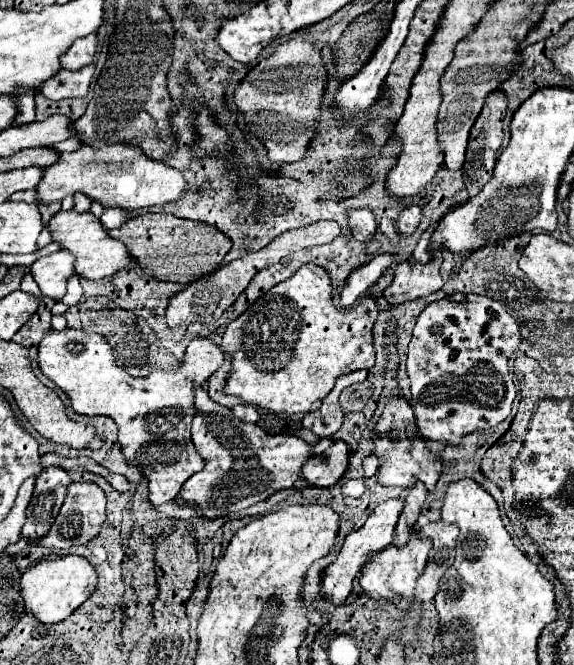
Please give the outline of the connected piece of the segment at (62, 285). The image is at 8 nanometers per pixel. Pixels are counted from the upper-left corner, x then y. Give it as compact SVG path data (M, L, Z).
M60 249L48 257L40 257L30 265L34 281L42 289L42 295L58 301L66 293L66 283L74 275L74 255Z

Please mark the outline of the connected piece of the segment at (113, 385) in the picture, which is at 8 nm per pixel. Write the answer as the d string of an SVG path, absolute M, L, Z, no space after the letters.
M66 329L64 333L50 331L38 347L38 365L40 371L54 381L72 403L72 409L76 413L86 411L88 415L106 415L112 417L118 425L118 443L122 447L122 455L128 465L142 471L142 475L148 479L150 487L150 503L162 505L170 499L176 499L182 485L188 481L190 475L202 469L204 461L200 453L194 449L194 443L190 441L190 415L194 415L194 399L192 399L192 385L202 385L224 361L222 349L212 339L194 339L184 353L184 359L180 361L178 369L156 369L148 377L130 377L120 365L116 365L112 357L112 349L108 341L98 333L86 333L76 329Z

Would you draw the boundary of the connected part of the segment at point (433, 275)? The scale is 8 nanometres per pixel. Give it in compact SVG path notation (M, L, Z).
M434 257L426 265L414 265L414 267L410 267L408 263L396 265L394 281L384 291L384 299L390 305L400 305L404 301L426 297L436 289L442 289L444 281L440 277L440 265L442 265L440 257Z

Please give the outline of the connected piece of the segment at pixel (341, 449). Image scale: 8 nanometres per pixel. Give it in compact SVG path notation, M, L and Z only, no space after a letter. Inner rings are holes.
M332 441L326 453L312 457L302 467L302 477L316 487L330 487L338 483L348 467L350 449L344 441Z

